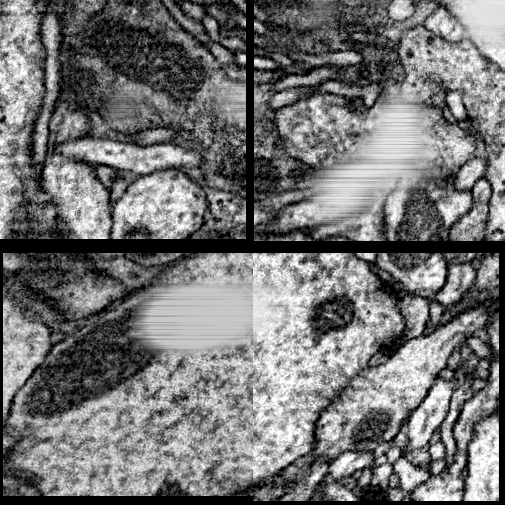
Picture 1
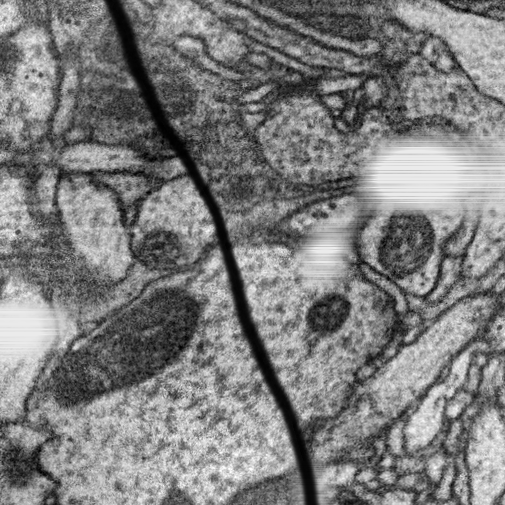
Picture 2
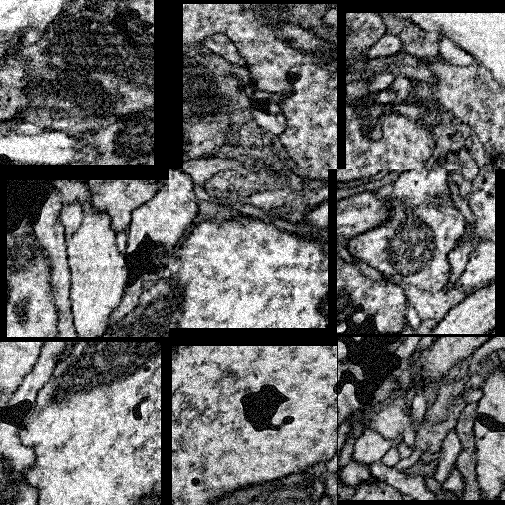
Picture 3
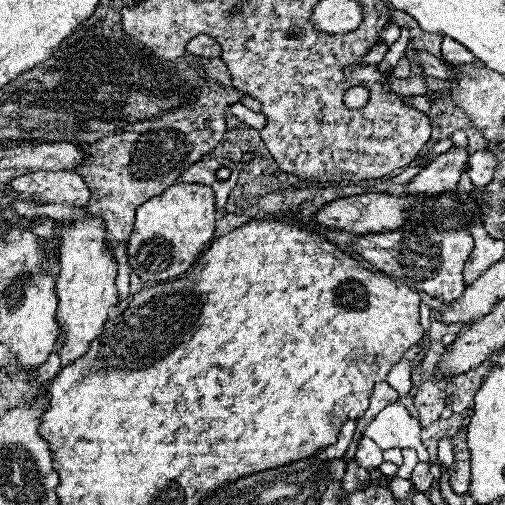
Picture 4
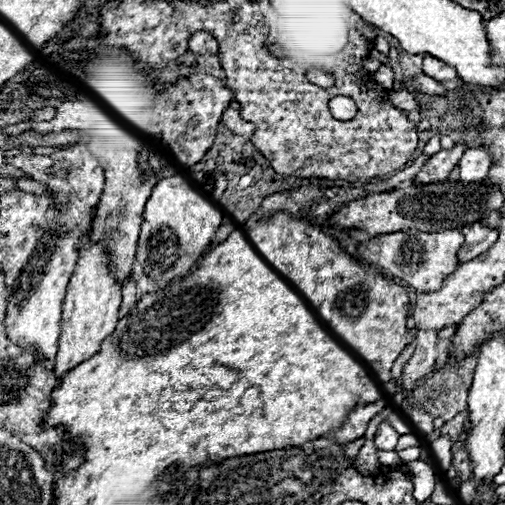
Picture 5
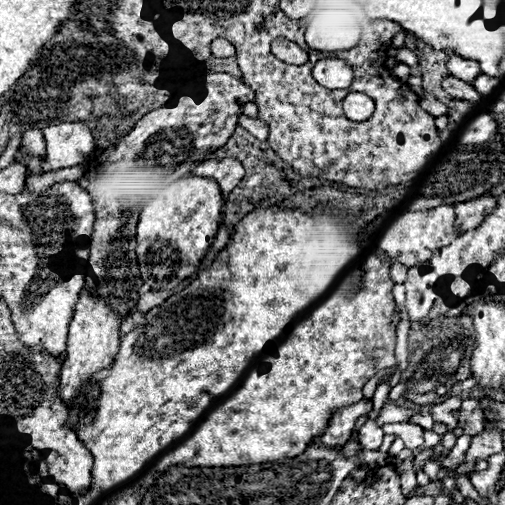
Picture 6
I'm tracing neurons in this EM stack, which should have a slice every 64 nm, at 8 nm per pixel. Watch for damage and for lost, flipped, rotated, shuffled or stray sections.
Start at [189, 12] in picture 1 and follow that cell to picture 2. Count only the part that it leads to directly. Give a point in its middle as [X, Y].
[191, 47]

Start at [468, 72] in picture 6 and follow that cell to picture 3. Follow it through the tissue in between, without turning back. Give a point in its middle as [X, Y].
[456, 56]

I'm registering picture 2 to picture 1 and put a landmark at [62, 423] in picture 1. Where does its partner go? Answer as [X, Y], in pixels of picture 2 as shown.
[73, 427]

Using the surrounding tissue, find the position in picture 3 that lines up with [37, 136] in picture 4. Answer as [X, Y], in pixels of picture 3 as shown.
[26, 126]

